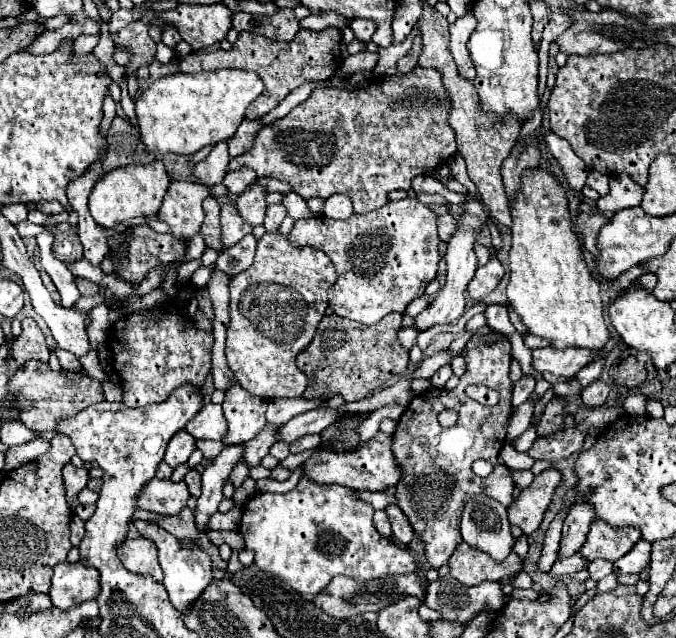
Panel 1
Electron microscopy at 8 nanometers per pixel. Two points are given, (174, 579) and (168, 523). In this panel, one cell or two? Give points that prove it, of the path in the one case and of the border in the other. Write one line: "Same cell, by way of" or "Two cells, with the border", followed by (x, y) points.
Two cells, with the border (154, 522), (155, 525), (158, 525), (177, 539), (196, 540), (205, 551), (208, 551), (214, 568)

